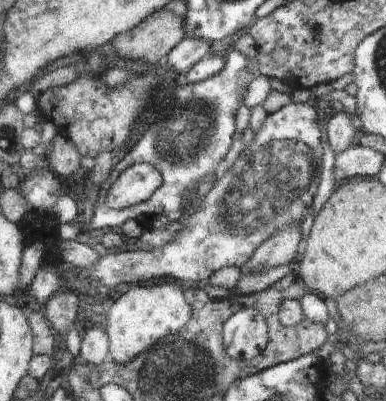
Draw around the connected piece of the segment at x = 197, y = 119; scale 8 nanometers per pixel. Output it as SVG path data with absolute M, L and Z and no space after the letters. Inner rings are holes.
M234 49L228 56L225 56L225 64L222 66L222 70L218 71L218 74L214 74L214 76L202 80L202 82L196 82L194 84L184 83L182 88L176 90L176 102L174 102L174 106L172 106L170 118L166 120L162 119L162 122L158 122L158 126L146 130L137 144L124 155L122 160L115 160L108 178L99 186L95 209L93 210L93 215L90 220L87 222L88 227L84 228L84 226L80 226L79 220L72 223L59 223L58 238L62 241L74 242L82 238L85 239L87 233L92 230L100 228L120 228L128 220L135 220L146 229L150 229L151 227L164 228L170 224L170 222L178 220L185 212L190 212L193 205L184 194L186 194L188 190L199 190L199 187L205 190L216 182L218 175L224 167L224 157L235 136L237 110L243 105L246 90L253 78L254 74L252 74L248 58ZM136 162L151 162L160 171L162 175L160 188L157 188L156 192L154 192L148 200L140 204L118 210L110 208L106 204L106 194L108 194L110 186L116 182L121 172L124 172L124 170Z

